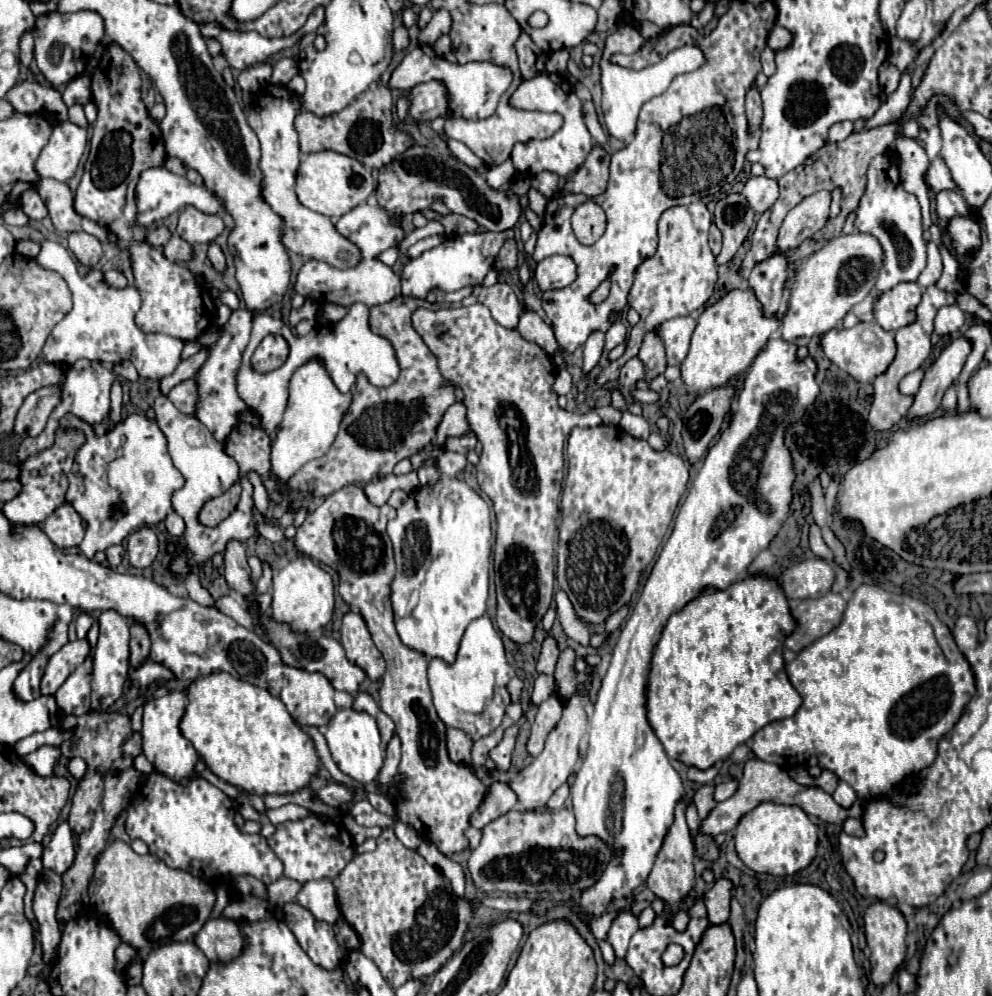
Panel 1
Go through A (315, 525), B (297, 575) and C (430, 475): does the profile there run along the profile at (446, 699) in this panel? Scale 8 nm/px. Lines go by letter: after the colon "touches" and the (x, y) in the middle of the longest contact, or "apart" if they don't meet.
A: touches (432, 696)
B: apart
C: apart

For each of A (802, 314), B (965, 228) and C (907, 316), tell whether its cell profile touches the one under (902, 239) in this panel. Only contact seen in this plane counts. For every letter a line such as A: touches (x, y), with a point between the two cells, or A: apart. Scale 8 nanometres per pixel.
A: touches (883, 254)
B: apart
C: touches (893, 287)

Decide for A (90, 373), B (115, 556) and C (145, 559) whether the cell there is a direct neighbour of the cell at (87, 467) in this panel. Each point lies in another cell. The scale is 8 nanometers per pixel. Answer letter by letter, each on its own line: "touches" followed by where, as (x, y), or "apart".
A: touches (76, 415)
B: touches (113, 544)
C: touches (145, 527)

